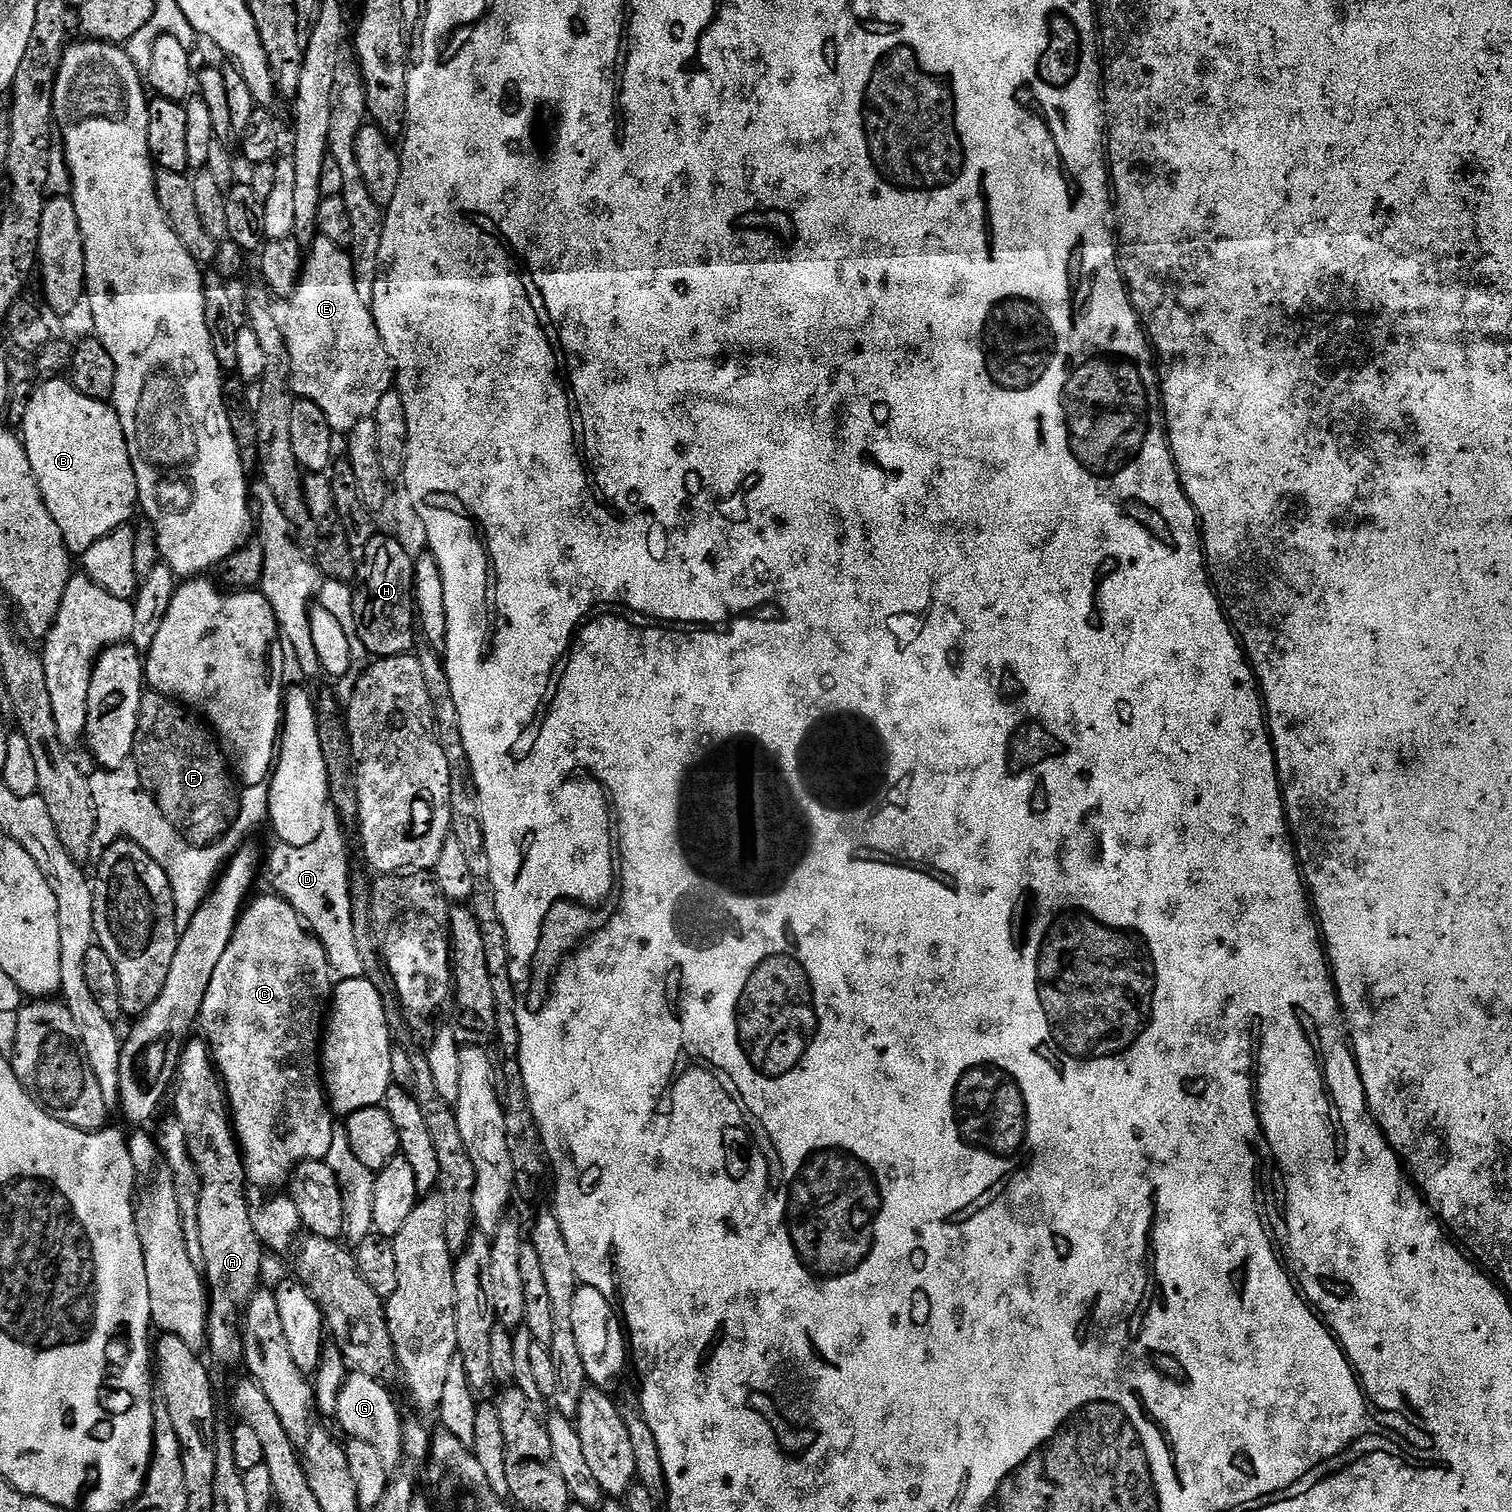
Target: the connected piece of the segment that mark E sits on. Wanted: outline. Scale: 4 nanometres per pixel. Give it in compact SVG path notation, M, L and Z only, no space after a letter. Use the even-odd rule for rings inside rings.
M317 235L307 249L304 270L296 289L287 298L273 303L272 313L282 338L286 340L286 350L290 352L292 391L297 397L314 402L318 410L326 414L326 422L330 422L336 434L347 434L358 426L358 422L373 419L378 402L382 402L382 394L393 391L396 369L386 350L386 342L382 342L382 334L378 334L370 305L362 302L354 286L351 255L334 246L330 238Z

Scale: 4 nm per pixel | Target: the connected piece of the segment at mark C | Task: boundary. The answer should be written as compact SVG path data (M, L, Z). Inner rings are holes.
M275 894L267 895L258 897L256 901L253 899L240 913L236 929L230 938L230 946L226 946L226 954L222 954L222 958L214 970L214 978L210 978L210 986L206 986L206 998L202 998L198 1028L199 1031L200 1028L204 1031L201 1032L203 1039L208 1041L208 1047L212 1049L212 1059L216 1061L216 1070L224 1086L234 1135L244 1159L244 1175L247 1183L253 1189L256 1187L280 1190L283 1189L280 1188L283 1184L285 1187L291 1181L297 1166L304 1164L307 1160L324 1160L332 1145L334 1113L328 1103L322 1083L320 1057L322 1055L322 1025L325 1023L326 1013L330 1008L334 991L334 977L326 958L326 950L320 945L320 939L312 935L304 921L300 919L299 914L283 898Z

